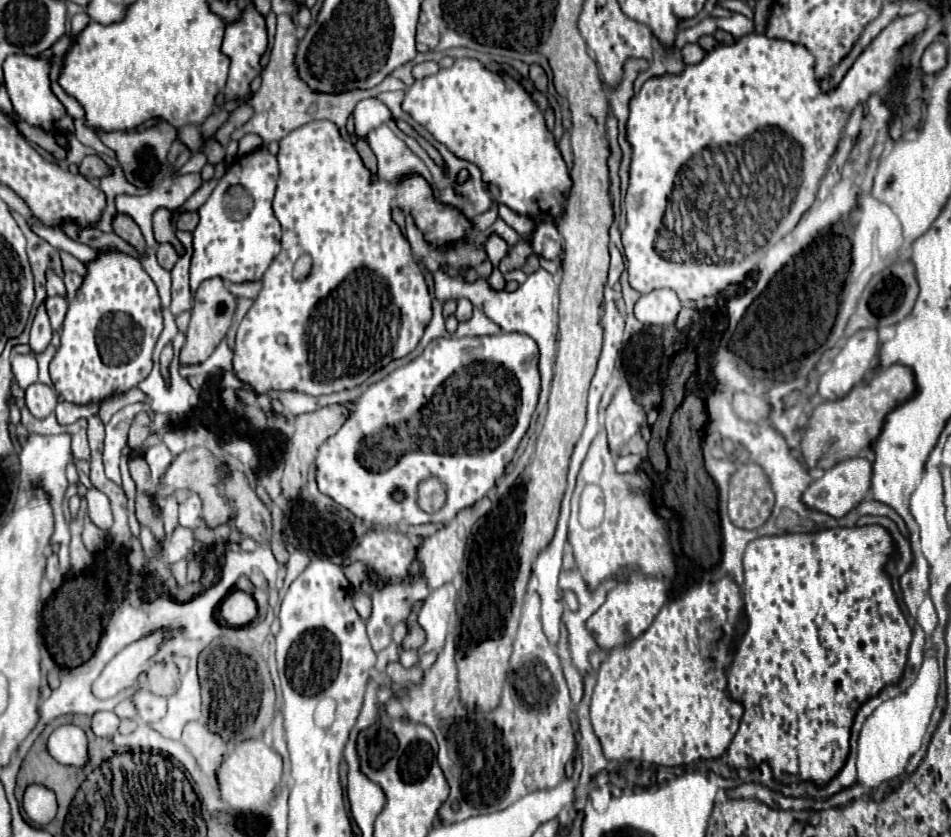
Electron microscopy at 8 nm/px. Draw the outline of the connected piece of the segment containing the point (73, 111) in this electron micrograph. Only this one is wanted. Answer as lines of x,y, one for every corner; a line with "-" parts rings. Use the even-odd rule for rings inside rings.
52,81
52,91
54,91
54,95
64,103
66,111
68,111
74,119
84,121
84,109
82,109
82,105
80,105
74,97
68,97
68,93
64,93
64,89
62,89
56,81

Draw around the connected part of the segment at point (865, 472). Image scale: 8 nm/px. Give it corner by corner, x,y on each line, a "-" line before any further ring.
852,457
846,461
840,461
832,469
828,469
818,481
814,481
806,491
804,491
804,503
816,511
824,511
836,519
844,517
852,507
856,507
864,495
870,489
870,479
872,479
872,461
864,457

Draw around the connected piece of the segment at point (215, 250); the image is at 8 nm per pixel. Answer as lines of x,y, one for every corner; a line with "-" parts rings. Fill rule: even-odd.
256,149
248,155
238,157
222,175
218,185
214,187
208,201
198,209
200,223
194,229
194,255
190,265
190,289
196,291
204,279
222,277
224,281
242,283
242,281
258,281
264,271
280,253
280,223
272,211
272,199
278,181
278,161
268,149
-
234,185
240,185
238,191
252,195
252,209
248,215
230,219
226,213
226,191

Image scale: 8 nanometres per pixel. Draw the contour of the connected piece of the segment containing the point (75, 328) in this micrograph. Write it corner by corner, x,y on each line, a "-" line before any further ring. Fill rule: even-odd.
100,253
98,261
88,263
86,267
88,275
68,305
60,333
62,343
50,363
50,375
58,397
76,405
86,405
90,401
102,401
110,395
124,393
146,379
152,369
152,349
162,333
158,291
138,259
124,253
-
110,313
124,313
134,321
134,325
110,321
106,329
118,331
118,335
110,333
110,341
98,341
98,337
102,339
100,321

